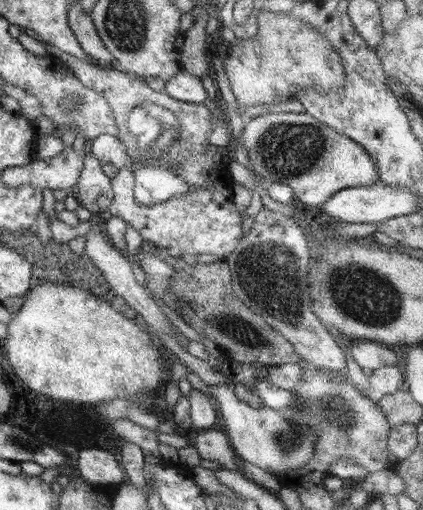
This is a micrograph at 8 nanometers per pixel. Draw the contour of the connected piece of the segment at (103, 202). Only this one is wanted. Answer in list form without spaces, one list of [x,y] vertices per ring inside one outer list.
[[[83,151],[83,169],[77,181],[75,197],[79,206],[87,208],[93,215],[108,210],[114,197],[112,178],[102,169],[102,163],[93,153]]]

